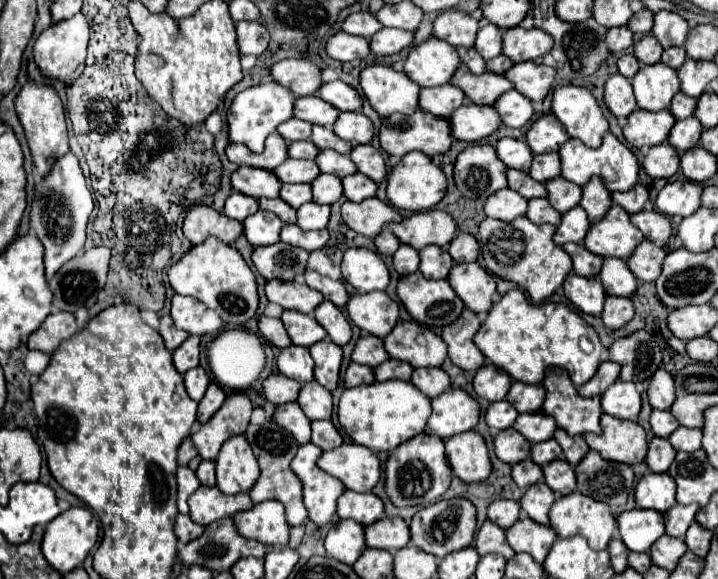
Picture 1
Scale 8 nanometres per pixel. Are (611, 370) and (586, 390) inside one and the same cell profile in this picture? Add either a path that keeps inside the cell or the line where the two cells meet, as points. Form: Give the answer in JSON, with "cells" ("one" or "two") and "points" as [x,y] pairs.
{"cells":"one","points":[[598,378]]}

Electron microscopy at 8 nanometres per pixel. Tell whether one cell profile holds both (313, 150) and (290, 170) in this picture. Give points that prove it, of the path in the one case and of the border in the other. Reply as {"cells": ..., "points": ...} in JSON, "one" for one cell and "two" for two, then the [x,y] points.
{"cells":"two","points":[[288,157],[292,157],[293,159],[315,160]]}

